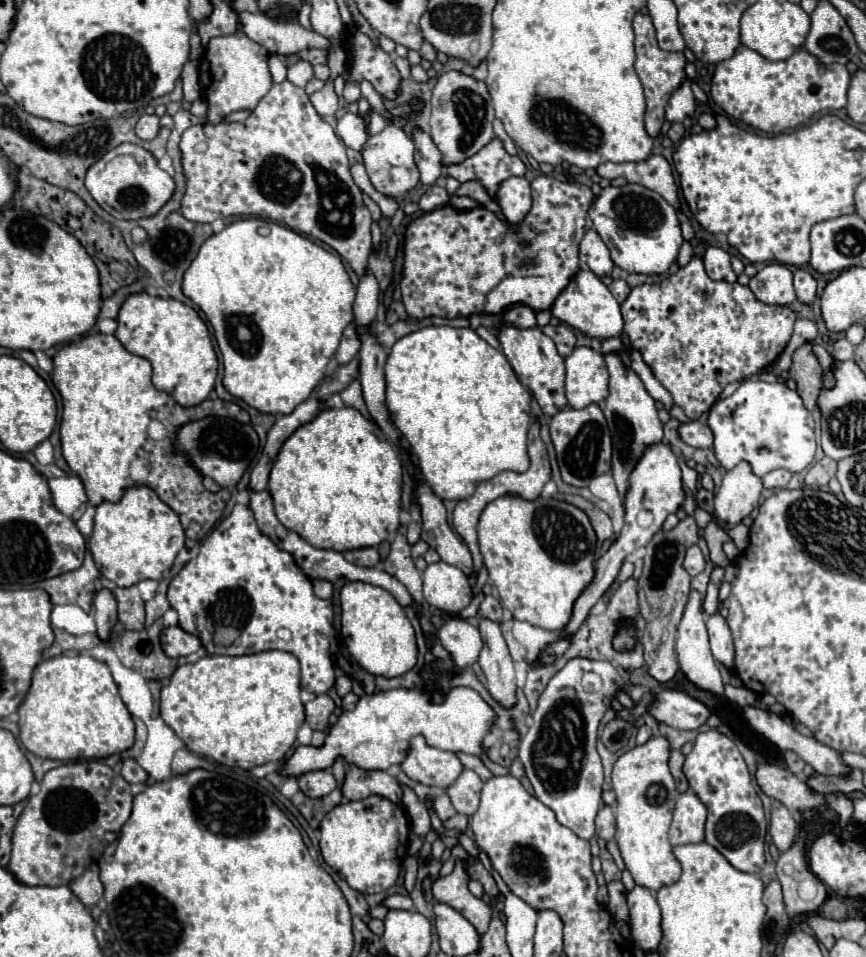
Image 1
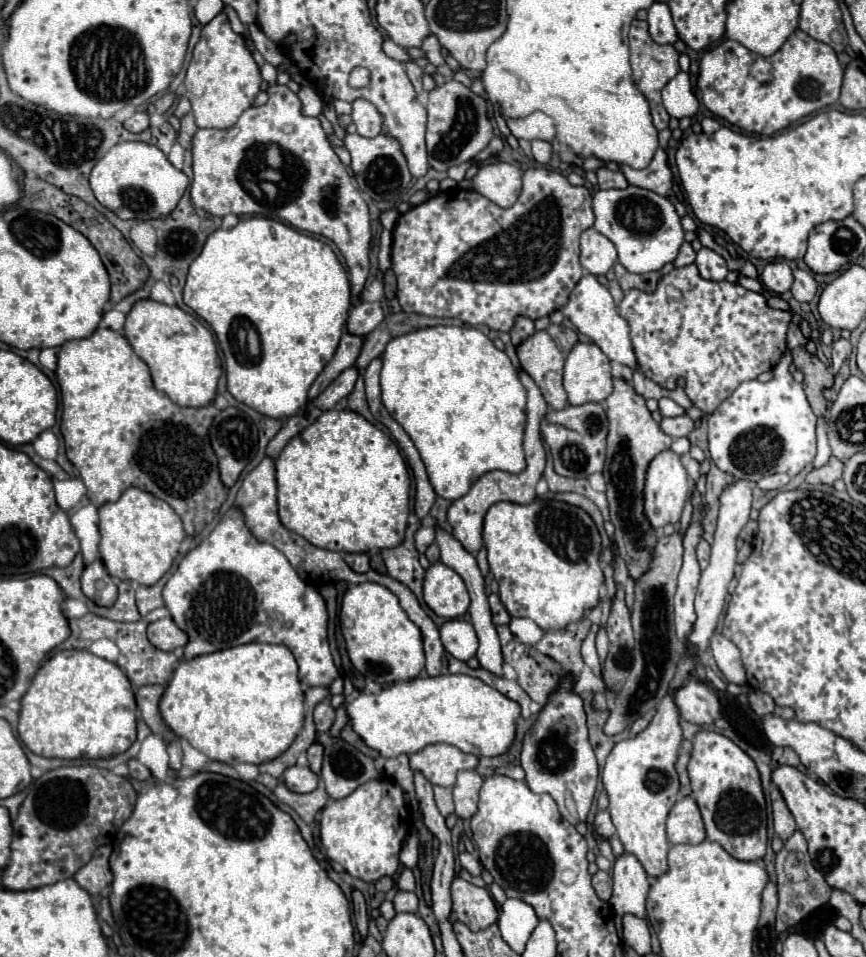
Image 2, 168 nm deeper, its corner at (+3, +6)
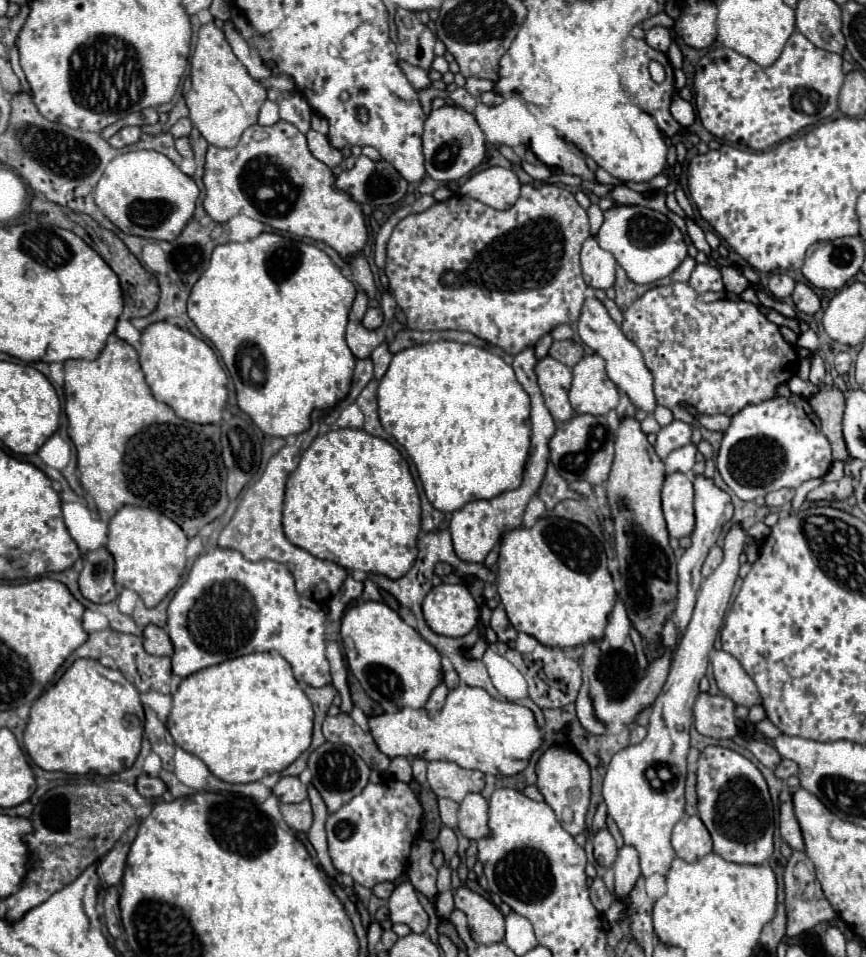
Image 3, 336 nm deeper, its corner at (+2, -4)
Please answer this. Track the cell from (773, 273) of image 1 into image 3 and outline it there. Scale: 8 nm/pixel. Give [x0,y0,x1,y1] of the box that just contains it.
[769,274,795,300]

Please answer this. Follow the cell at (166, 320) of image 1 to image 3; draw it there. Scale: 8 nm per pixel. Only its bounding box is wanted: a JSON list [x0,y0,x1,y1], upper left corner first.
[139,322,227,424]

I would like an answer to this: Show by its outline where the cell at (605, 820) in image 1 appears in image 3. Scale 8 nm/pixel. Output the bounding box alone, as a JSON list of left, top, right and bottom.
[593,828,617,868]

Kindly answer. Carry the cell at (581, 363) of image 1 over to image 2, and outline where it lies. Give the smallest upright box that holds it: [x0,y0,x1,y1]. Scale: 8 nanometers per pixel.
[564,342,612,404]

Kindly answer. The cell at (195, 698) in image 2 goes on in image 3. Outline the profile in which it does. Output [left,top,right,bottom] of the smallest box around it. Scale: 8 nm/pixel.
[167,652,313,784]

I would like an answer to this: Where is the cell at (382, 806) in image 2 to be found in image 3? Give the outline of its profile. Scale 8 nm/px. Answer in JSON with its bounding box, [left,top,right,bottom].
[325,778,423,888]

